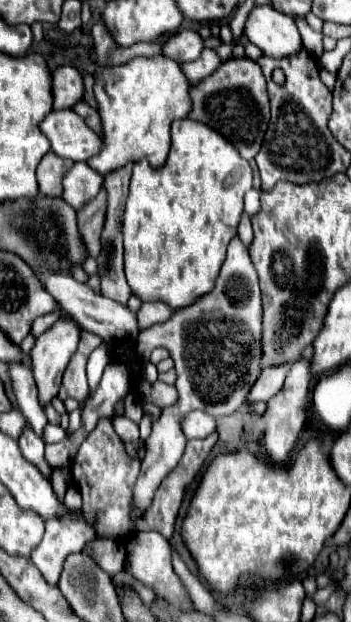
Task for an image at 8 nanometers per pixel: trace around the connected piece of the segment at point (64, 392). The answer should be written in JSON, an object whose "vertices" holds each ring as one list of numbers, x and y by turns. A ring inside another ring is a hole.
{"vertices":[[81,331,81,339,79,339,79,347,75,351,75,355,71,357,67,371,63,375,63,385,59,389,59,399,65,401,69,397,77,399,77,401,85,401,85,397,89,395,89,383,87,383,87,375,85,375,85,365,87,359,91,355,91,351,95,349,95,345,101,345,101,337]]}

